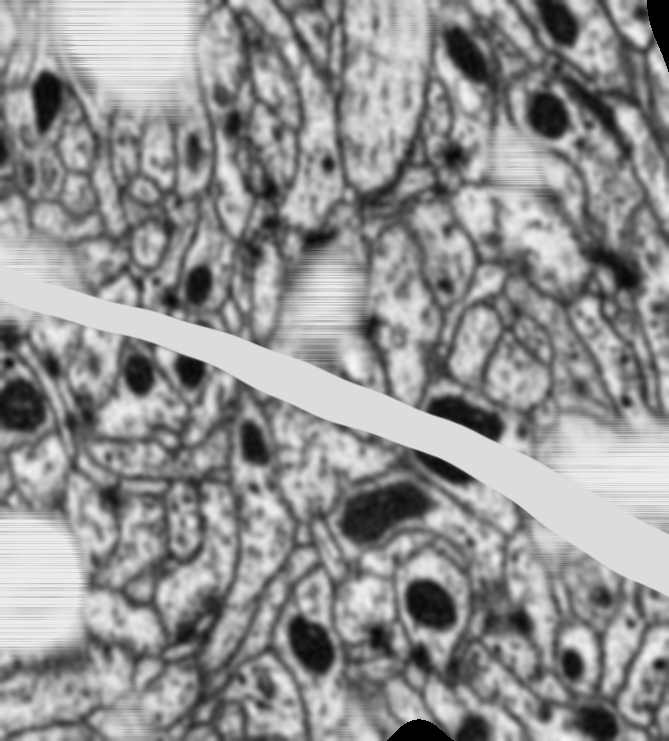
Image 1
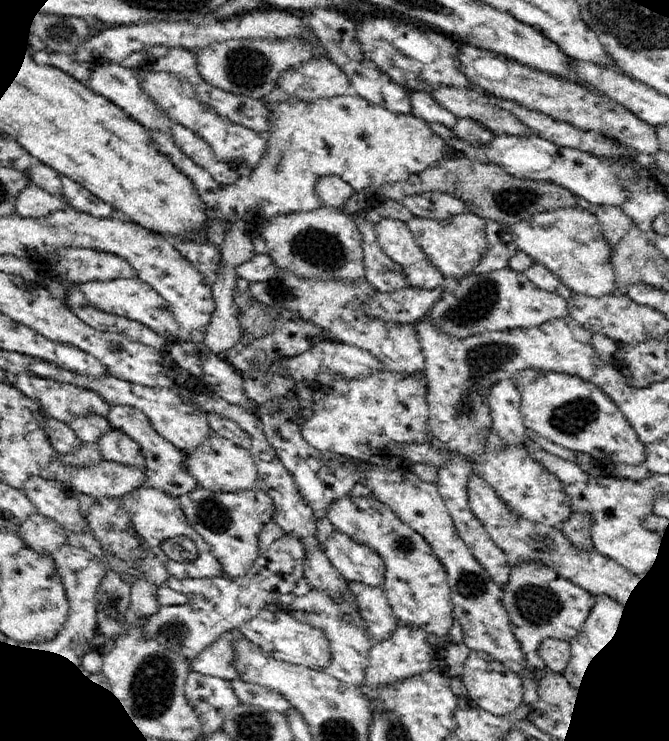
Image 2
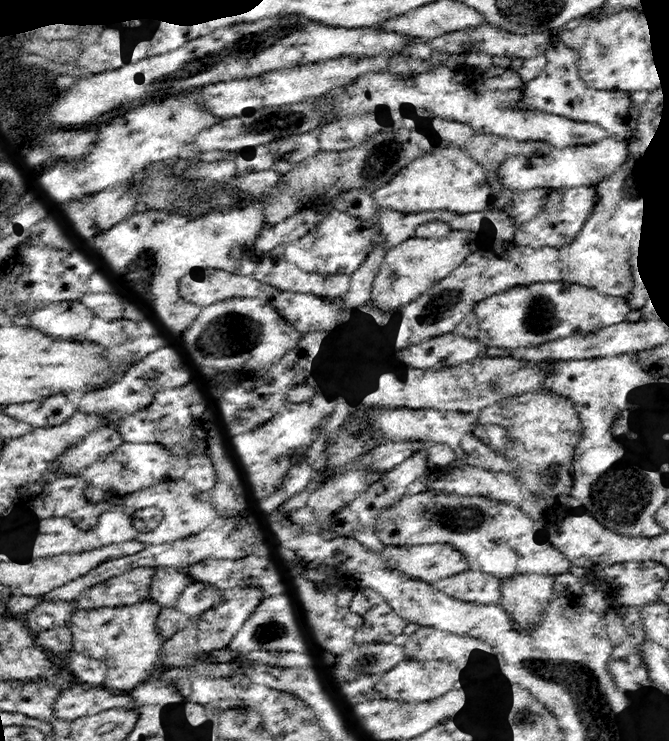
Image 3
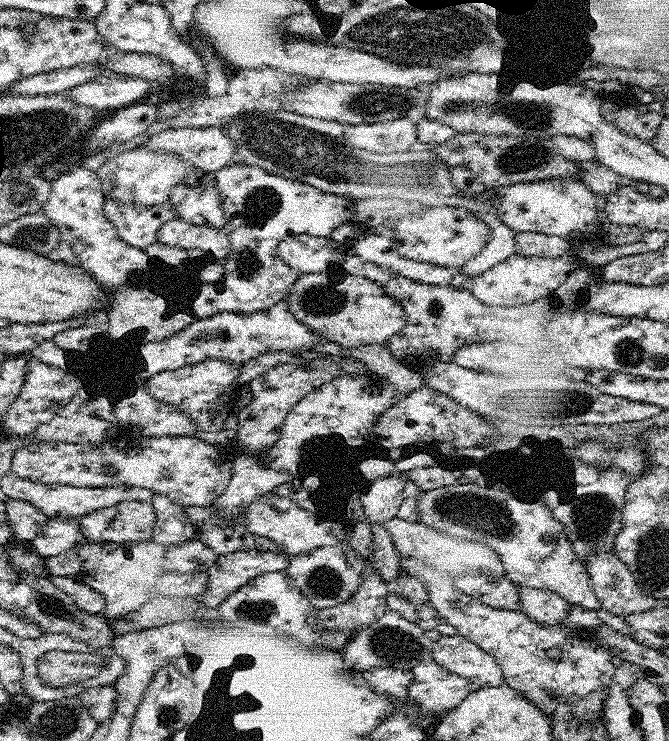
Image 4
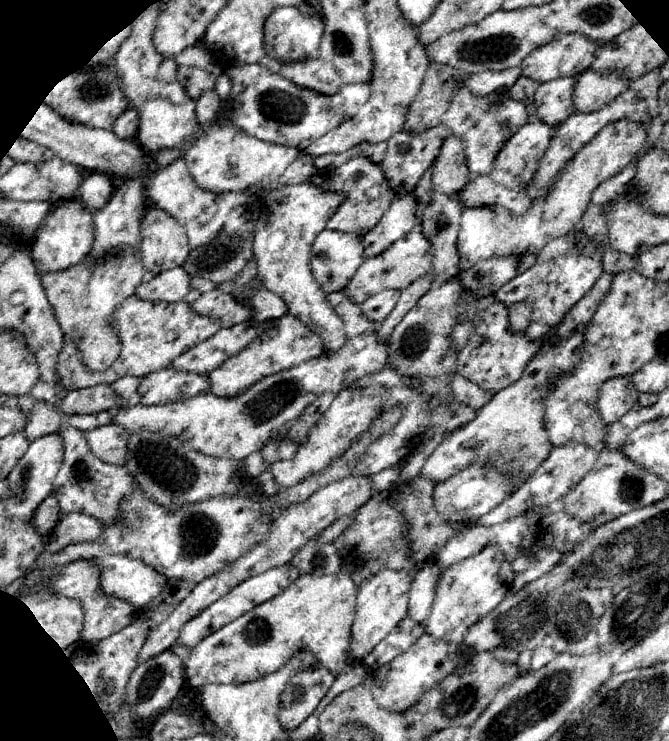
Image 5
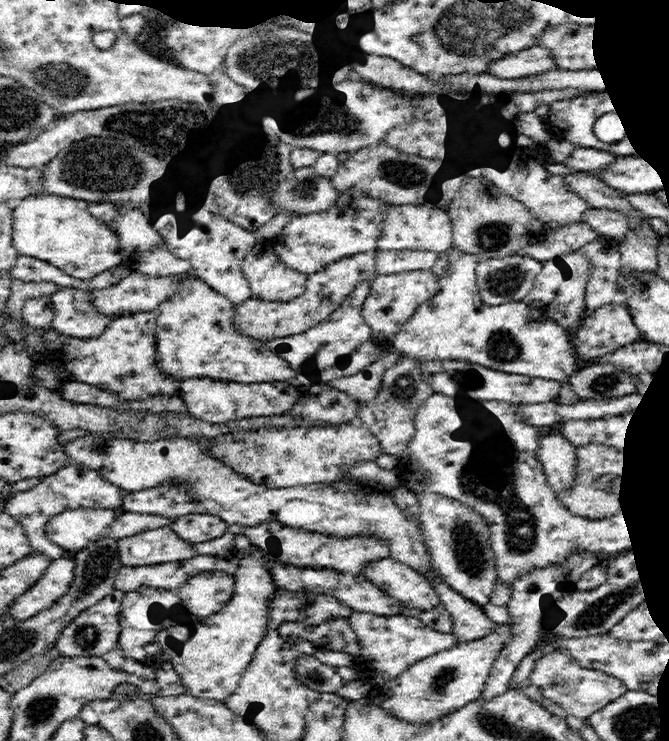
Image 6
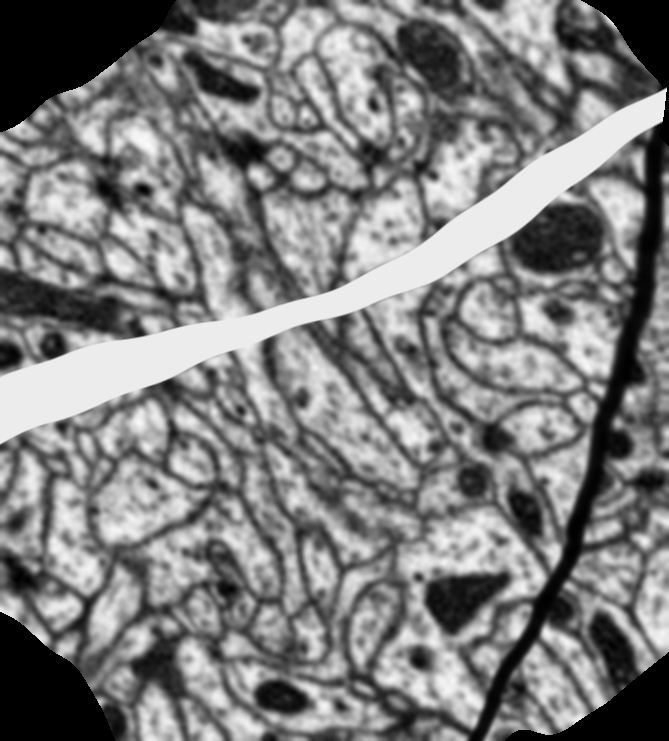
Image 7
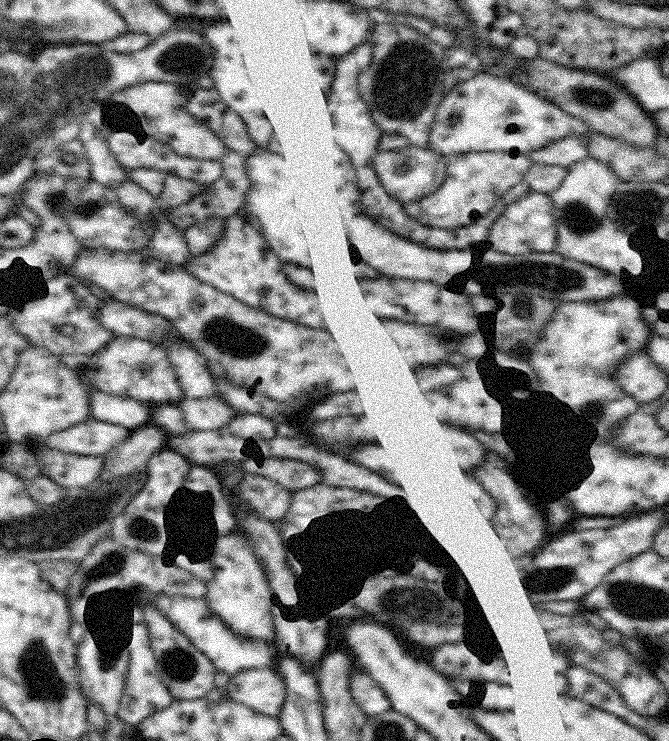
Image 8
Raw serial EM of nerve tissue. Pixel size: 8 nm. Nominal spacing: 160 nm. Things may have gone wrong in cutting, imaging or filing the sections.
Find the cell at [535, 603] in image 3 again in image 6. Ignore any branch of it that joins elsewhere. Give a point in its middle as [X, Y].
[415, 592]

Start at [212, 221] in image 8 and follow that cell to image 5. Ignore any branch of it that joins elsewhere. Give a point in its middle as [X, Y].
[619, 394]

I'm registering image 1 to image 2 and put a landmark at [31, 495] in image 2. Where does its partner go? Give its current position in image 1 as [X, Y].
[63, 180]

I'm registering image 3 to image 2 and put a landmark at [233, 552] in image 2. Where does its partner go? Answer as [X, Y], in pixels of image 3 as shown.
[327, 636]

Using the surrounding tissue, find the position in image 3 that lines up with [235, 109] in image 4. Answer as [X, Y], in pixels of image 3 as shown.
[97, 171]

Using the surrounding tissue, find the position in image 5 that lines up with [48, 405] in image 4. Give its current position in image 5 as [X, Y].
[645, 192]

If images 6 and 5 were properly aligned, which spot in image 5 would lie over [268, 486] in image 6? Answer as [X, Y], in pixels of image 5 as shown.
[355, 380]

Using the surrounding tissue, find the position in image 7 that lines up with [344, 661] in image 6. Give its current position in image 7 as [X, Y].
[226, 610]

